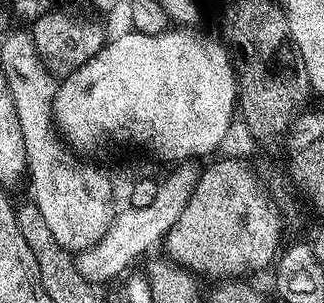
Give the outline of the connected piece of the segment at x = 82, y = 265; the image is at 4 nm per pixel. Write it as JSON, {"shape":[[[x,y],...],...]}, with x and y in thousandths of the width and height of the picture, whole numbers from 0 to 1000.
{"shape":[[[568,531],[537,545],[512,587],[488,614],[481,644],[460,680],[410,686],[401,680],[370,690],[340,739],[336,759],[287,815],[228,842],[231,891],[284,944],[361,914],[410,858],[506,795],[515,766],[546,733],[559,700],[580,677],[596,627],[614,597],[617,545],[605,531]]]}

